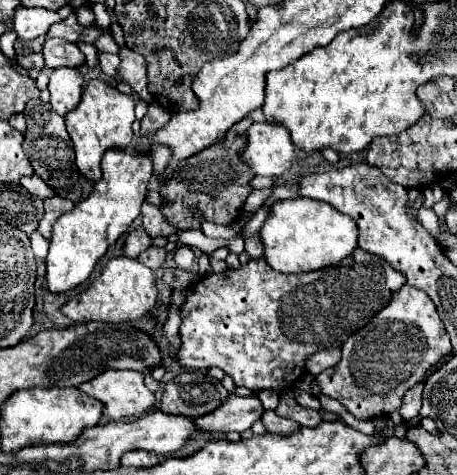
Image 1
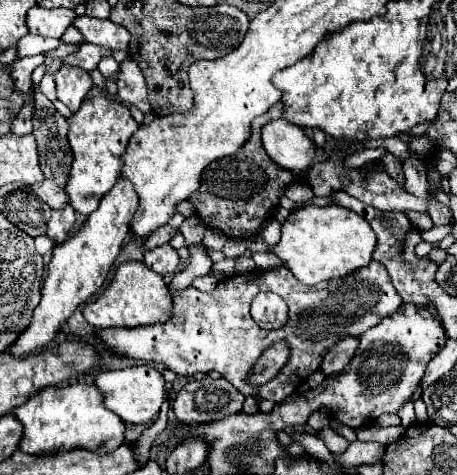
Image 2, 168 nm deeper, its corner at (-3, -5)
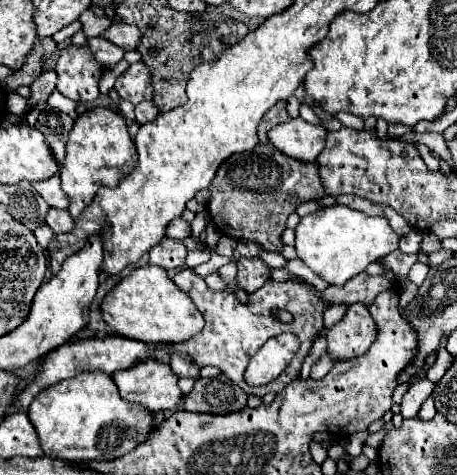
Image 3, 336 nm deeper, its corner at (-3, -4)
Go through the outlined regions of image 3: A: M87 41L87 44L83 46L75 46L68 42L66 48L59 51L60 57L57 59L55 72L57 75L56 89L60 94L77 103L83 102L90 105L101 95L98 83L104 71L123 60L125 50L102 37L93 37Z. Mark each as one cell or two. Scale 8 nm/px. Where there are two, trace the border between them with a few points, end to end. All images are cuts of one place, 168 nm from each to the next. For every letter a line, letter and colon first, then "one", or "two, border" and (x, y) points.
A: two, border (87, 44), (93, 57), (109, 67)

